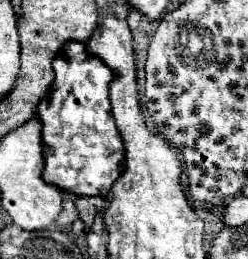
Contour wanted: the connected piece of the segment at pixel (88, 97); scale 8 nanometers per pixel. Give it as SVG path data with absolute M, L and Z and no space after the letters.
M67 42L61 54L53 60L53 70L55 70L55 80L47 96L49 104L47 108L37 110L37 116L43 124L43 158L45 158L43 180L79 196L105 198L109 196L115 178L119 178L125 166L123 140L119 130L115 128L111 104L109 104L109 84L115 80L115 70L111 70L101 58L89 54L83 42Z

